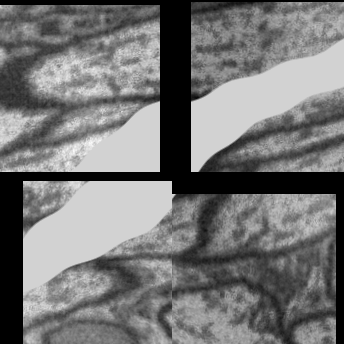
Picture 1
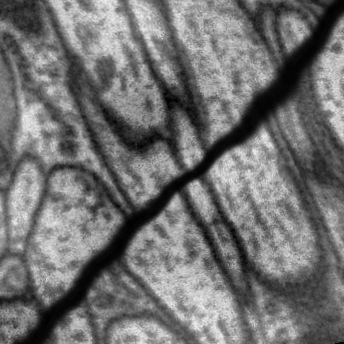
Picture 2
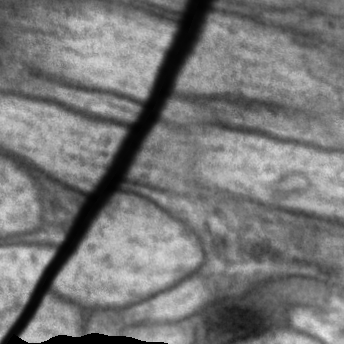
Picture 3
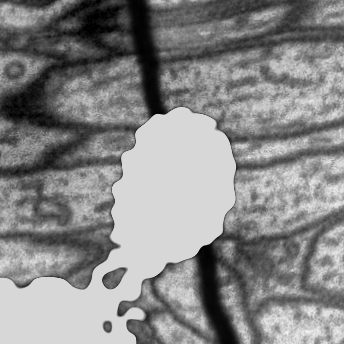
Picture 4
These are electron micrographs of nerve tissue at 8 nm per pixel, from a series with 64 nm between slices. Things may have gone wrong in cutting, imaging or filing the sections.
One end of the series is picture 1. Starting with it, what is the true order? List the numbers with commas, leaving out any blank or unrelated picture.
1, 4, 3, 2

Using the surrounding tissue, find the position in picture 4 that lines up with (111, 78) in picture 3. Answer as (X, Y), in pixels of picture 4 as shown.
(252, 123)

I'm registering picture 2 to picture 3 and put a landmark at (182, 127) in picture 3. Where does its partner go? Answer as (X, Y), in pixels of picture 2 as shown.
(179, 159)

